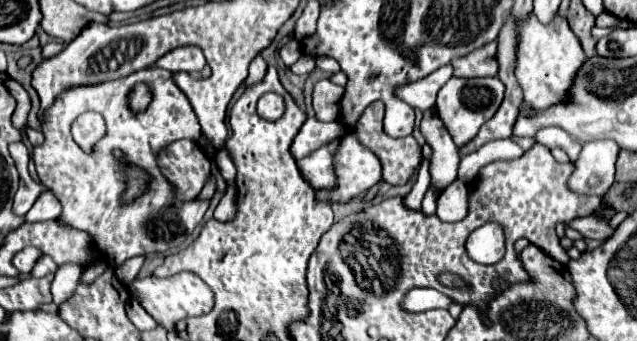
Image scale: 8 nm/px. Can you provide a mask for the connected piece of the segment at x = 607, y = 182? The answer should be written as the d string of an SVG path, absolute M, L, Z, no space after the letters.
M592 141L582 147L574 171L568 179L568 187L580 195L604 197L614 183L614 163L618 157L618 145L614 141Z

